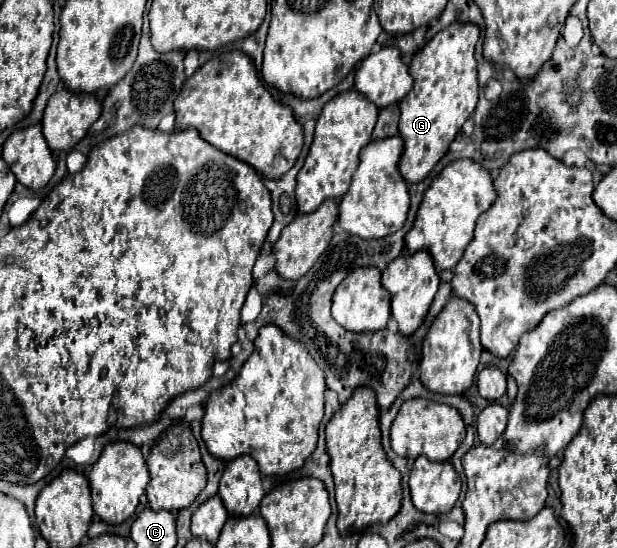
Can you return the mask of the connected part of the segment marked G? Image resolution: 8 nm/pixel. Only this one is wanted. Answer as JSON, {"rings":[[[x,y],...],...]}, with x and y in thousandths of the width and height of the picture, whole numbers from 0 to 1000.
{"rings":[[[739,42],[700,68],[665,115],[671,159],[648,184],[645,243],[655,257],[648,316],[665,334],[681,334],[723,283],[739,243],[765,210],[775,188],[775,141],[768,89],[778,71],[778,49],[765,42]]]}

